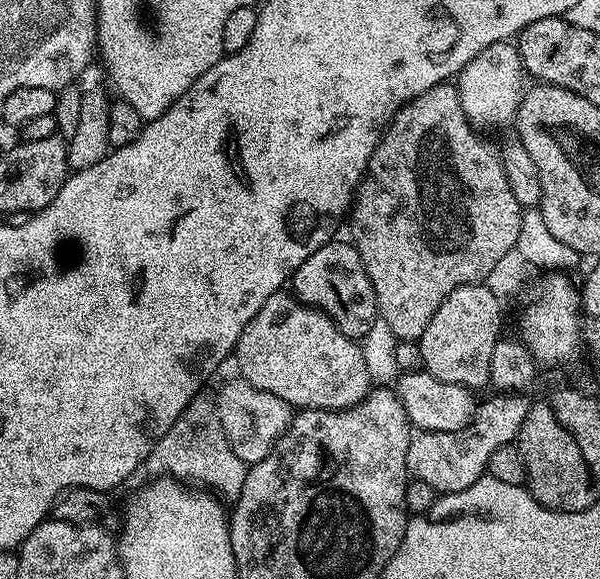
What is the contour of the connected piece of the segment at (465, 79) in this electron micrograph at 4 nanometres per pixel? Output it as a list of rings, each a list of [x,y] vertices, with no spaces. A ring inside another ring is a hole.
[[[496,47],[483,50],[467,62],[467,66],[455,77],[455,87],[459,94],[459,102],[464,108],[469,123],[474,129],[505,128],[514,123],[517,107],[521,104],[521,97],[525,93],[523,78],[525,71],[522,66],[521,55],[515,50],[497,56]]]

